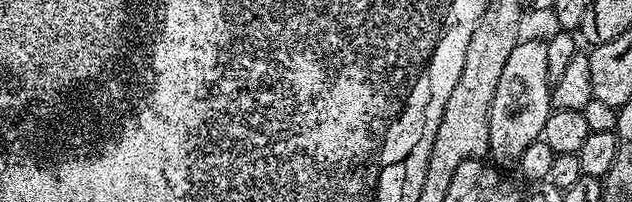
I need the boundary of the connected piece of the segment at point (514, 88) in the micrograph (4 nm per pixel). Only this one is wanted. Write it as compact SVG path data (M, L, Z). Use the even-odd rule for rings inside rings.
M521 39L516 48L512 48L507 63L504 64L503 74L496 86L496 93L492 100L492 108L489 110L489 157L491 161L500 168L515 167L520 156L528 146L542 135L544 123L551 112L550 105L550 83L548 76L548 50L543 39L526 40Z

